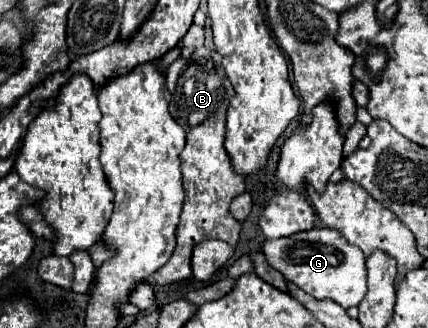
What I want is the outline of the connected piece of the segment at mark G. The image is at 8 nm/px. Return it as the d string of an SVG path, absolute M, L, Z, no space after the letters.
M312 228L284 236L280 240L264 240L262 254L266 262L276 268L288 282L296 284L316 300L332 300L342 308L358 306L366 294L366 268L364 254L350 244L342 234L332 228Z

